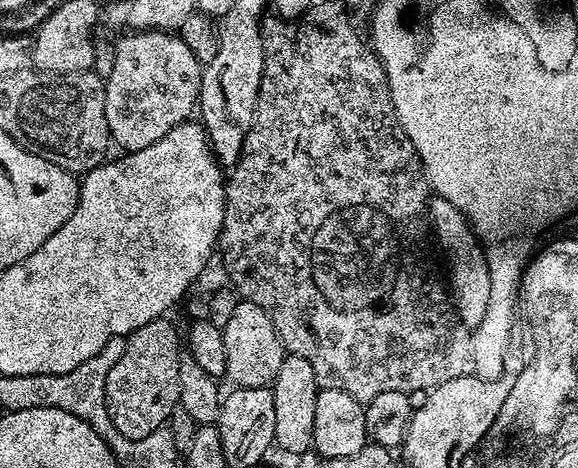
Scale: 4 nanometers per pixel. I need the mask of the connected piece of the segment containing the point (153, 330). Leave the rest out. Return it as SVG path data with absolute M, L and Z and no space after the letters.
M161 317L146 321L131 331L124 340L122 357L114 361L110 373L104 378L104 404L114 421L114 429L122 437L141 439L161 430L172 411L180 402L178 389L178 361L182 354L182 335L176 332L171 318Z

